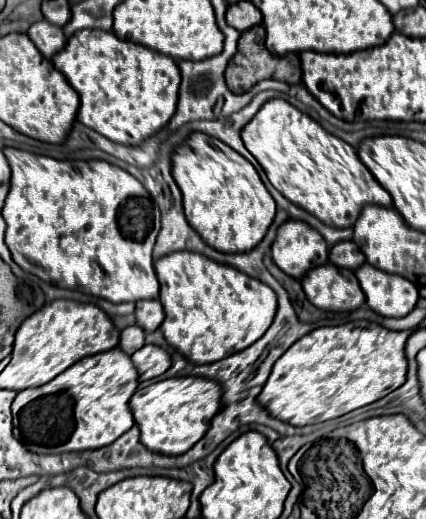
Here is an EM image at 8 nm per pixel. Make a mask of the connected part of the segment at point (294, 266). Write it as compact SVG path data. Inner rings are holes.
M287 220L279 230L271 246L273 262L289 276L303 278L313 266L327 262L329 248L323 236L309 224L299 220Z

